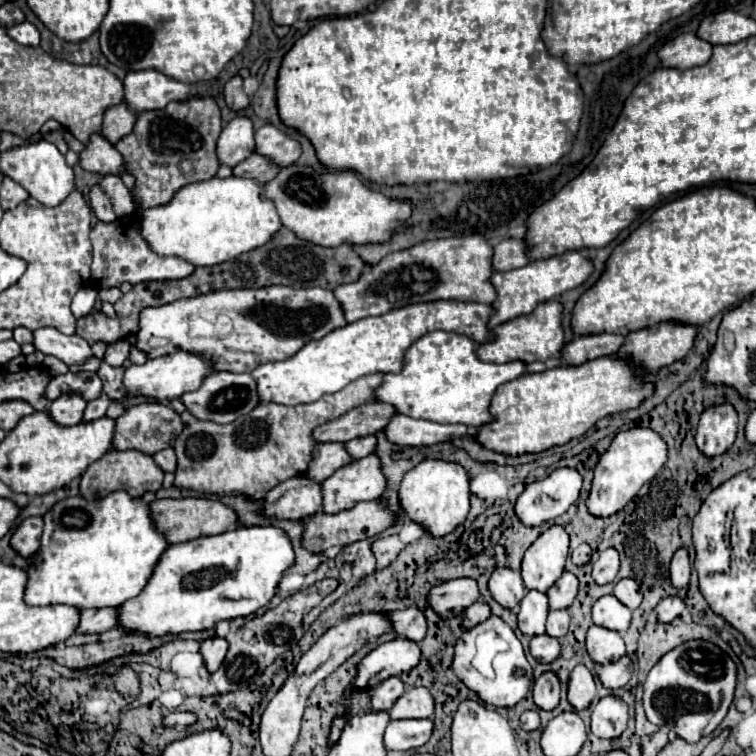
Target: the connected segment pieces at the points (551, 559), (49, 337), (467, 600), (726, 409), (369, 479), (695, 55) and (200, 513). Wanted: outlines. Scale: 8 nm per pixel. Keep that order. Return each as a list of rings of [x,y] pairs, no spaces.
[[[550,526],[526,550],[522,560],[522,580],[528,590],[546,592],[562,576],[568,542],[568,534],[562,526]]]
[[[50,326],[34,330],[34,348],[44,354],[52,354],[52,356],[60,358],[68,366],[82,364],[84,360],[88,360],[92,356],[92,350],[84,338],[80,338],[76,334],[66,336]]]
[[[458,578],[434,586],[434,590],[426,596],[426,602],[430,602],[430,608],[436,614],[442,614],[442,618],[454,618],[478,598],[480,594],[476,582],[472,578]]]
[[[730,404],[708,408],[700,416],[696,432],[698,450],[708,458],[722,456],[734,444],[736,426],[738,426],[738,416]]]
[[[376,454],[354,460],[322,482],[324,512],[338,514],[356,502],[380,498],[386,490],[386,476]]]
[[[694,32],[676,36],[674,40],[666,42],[658,52],[662,66],[670,66],[678,70],[702,66],[710,60],[710,56],[712,56],[710,42],[698,38],[698,34]]]
[[[164,498],[164,500],[154,500],[150,504],[152,518],[156,522],[156,528],[166,534],[170,544],[176,542],[186,542],[194,540],[200,536],[212,536],[212,534],[222,534],[226,530],[234,530],[238,526],[238,514],[228,508],[226,504],[218,500],[208,500],[208,498]]]

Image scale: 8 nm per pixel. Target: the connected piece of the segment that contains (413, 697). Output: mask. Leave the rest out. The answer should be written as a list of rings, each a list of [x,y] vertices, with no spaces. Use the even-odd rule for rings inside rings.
[[[410,688],[394,702],[388,714],[392,720],[430,718],[434,714],[434,700],[426,688]]]

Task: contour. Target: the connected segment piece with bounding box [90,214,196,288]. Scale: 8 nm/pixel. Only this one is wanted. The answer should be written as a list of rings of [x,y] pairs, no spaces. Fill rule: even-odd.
[[[122,216],[114,222],[98,222],[92,232],[90,240],[94,246],[94,262],[92,262],[92,280],[100,288],[120,286],[122,282],[140,284],[150,280],[180,280],[190,276],[196,266],[178,258],[178,256],[160,256],[156,254],[150,244],[140,234],[140,220],[138,216]]]

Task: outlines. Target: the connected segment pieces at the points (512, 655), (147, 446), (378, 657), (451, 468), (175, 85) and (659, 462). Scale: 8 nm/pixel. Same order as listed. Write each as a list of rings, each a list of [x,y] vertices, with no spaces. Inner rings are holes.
[[[490,616],[486,622],[482,622],[482,624],[478,624],[478,626],[474,626],[472,630],[466,630],[464,634],[462,634],[462,638],[456,642],[456,654],[454,654],[454,664],[452,664],[452,668],[454,668],[454,672],[456,672],[456,676],[470,688],[470,690],[474,690],[478,696],[480,696],[480,700],[484,700],[486,704],[492,704],[492,706],[514,706],[516,702],[520,702],[524,696],[526,696],[526,692],[528,692],[528,688],[530,688],[530,682],[532,682],[532,668],[530,668],[530,664],[528,664],[528,660],[526,660],[526,656],[524,656],[524,648],[522,648],[522,644],[520,644],[520,640],[514,636],[514,632],[512,632],[512,628],[506,624],[506,622],[502,622],[498,616]],[[486,630],[494,630],[502,640],[506,640],[508,642],[508,654],[506,654],[506,658],[502,660],[502,664],[498,664],[498,672],[496,672],[496,678],[484,678],[476,668],[472,668],[472,658],[474,658],[474,640],[476,640],[476,636],[480,634],[480,632],[486,632]]]
[[[142,402],[138,406],[130,406],[118,420],[116,420],[116,434],[112,448],[126,450],[134,448],[144,454],[156,454],[164,448],[172,448],[176,436],[184,430],[184,422],[180,414],[166,402]]]
[[[396,638],[380,644],[368,652],[356,666],[356,678],[350,684],[350,692],[374,692],[374,688],[390,676],[412,670],[420,660],[420,648],[416,642]]]
[[[426,458],[404,474],[400,486],[400,508],[418,524],[426,526],[432,536],[450,534],[470,510],[468,472],[458,462]]]
[[[158,70],[130,72],[124,78],[126,104],[136,112],[162,110],[168,102],[182,102],[192,96],[190,84],[178,82]]]
[[[630,428],[626,432],[618,432],[610,448],[600,456],[600,462],[594,468],[592,490],[586,498],[586,508],[590,510],[590,514],[594,514],[596,518],[608,518],[620,512],[638,494],[638,490],[658,474],[666,458],[666,442],[654,430]]]

